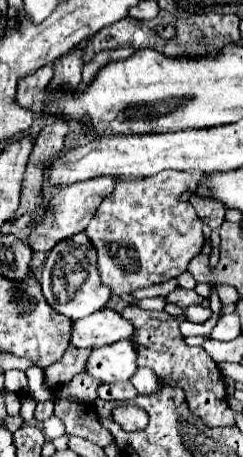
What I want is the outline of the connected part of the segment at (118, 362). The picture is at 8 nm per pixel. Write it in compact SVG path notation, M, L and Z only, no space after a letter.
M121 340L117 344L95 348L85 362L85 370L103 382L129 380L129 376L137 370L133 342Z

